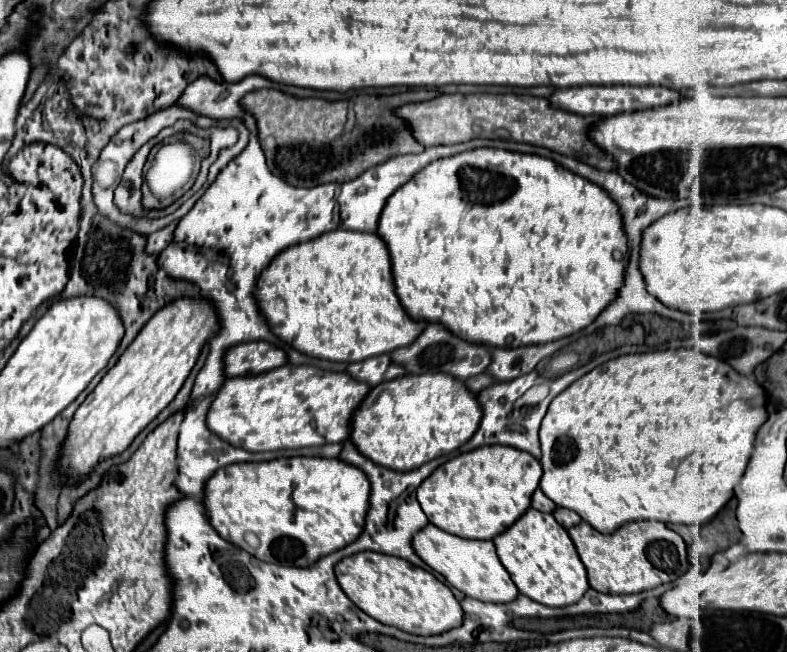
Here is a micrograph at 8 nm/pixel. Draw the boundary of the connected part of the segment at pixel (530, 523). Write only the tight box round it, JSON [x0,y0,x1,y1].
[494,509,588,607]

